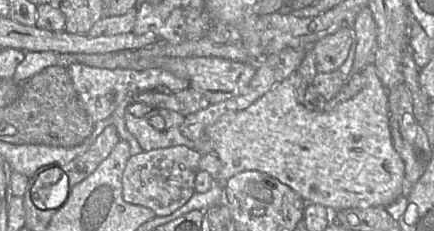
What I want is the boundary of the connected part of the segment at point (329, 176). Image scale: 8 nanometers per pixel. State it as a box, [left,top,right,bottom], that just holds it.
[204,63,405,211]

